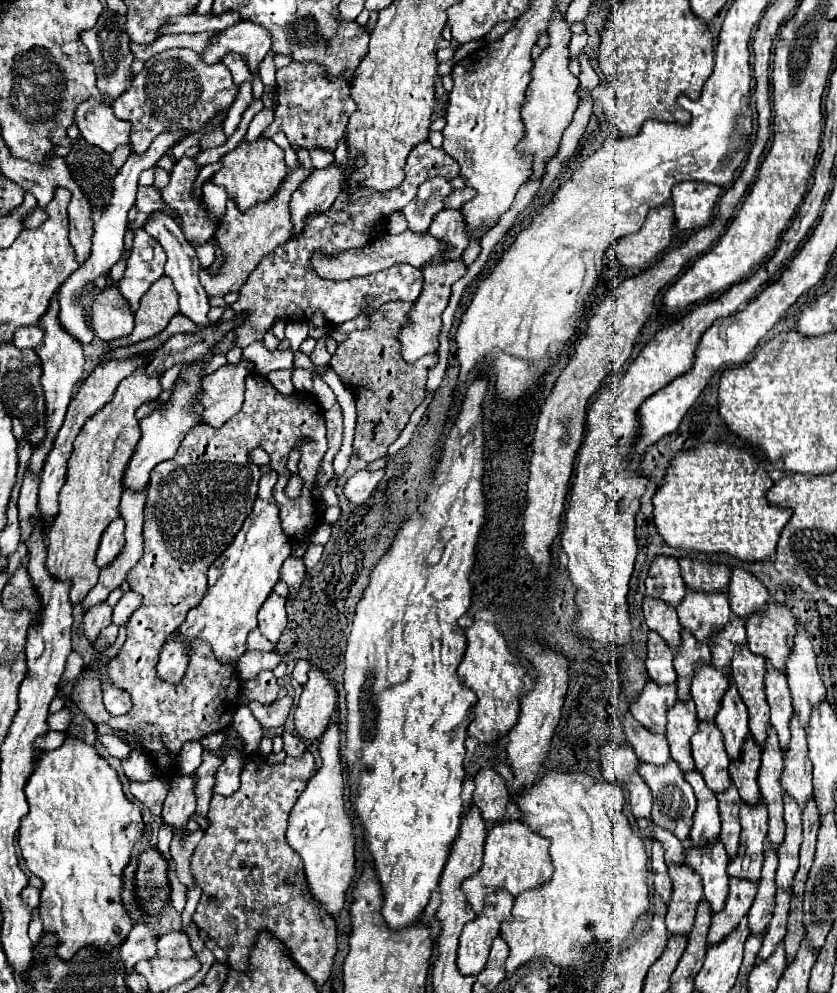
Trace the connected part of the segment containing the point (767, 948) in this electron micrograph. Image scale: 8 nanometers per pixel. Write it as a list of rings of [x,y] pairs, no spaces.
[[[778,891],[776,893],[776,909],[774,909],[774,917],[762,937],[762,949],[758,953],[756,963],[760,963],[762,959],[768,959],[778,943],[782,943],[784,935],[786,935],[786,919],[788,919],[788,903],[790,903],[790,891]]]

